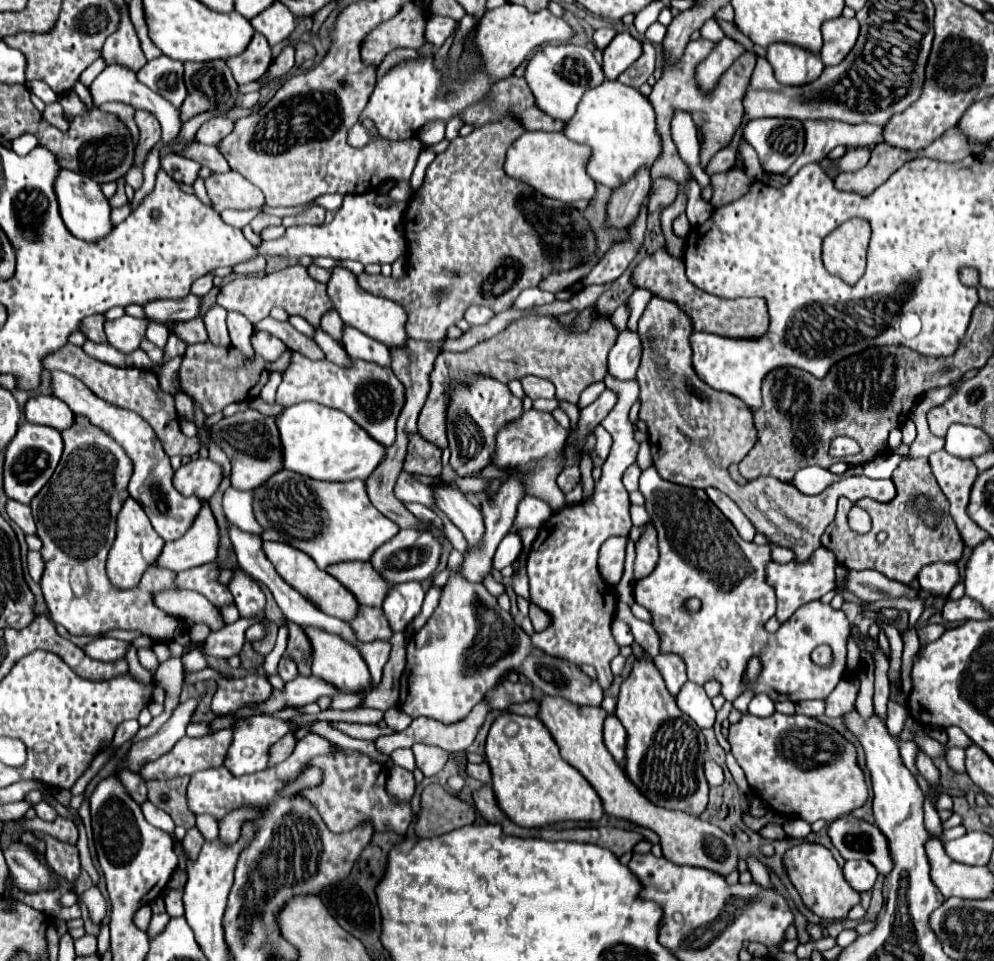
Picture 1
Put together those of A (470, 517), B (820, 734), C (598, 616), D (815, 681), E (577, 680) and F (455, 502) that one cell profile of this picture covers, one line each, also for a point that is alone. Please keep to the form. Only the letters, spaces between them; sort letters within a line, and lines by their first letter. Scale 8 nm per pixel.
A F
B
C
D
E

